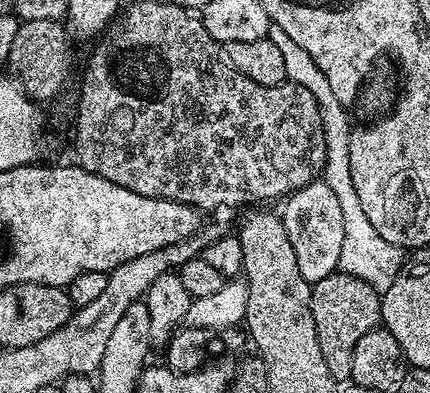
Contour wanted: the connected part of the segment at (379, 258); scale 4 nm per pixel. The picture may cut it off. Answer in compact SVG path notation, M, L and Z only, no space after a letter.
M270 25L268 38L279 47L279 52L283 56L283 65L285 67L285 77L288 81L299 84L299 88L307 88L311 92L315 104L319 104L319 116L323 120L323 136L325 137L325 168L323 171L323 180L331 192L335 192L335 197L339 199L339 209L343 212L343 244L339 248L339 260L337 269L342 274L359 276L359 280L367 280L371 288L378 292L384 292L391 288L399 268L405 262L406 251L400 246L391 244L391 240L383 240L379 232L375 232L375 224L367 220L367 212L363 212L363 204L359 204L359 196L355 193L355 180L351 180L351 148L353 134L349 130L350 111L335 96L335 91L331 88L331 83L327 81L327 76L319 69L319 64L315 64L312 56L283 28Z

